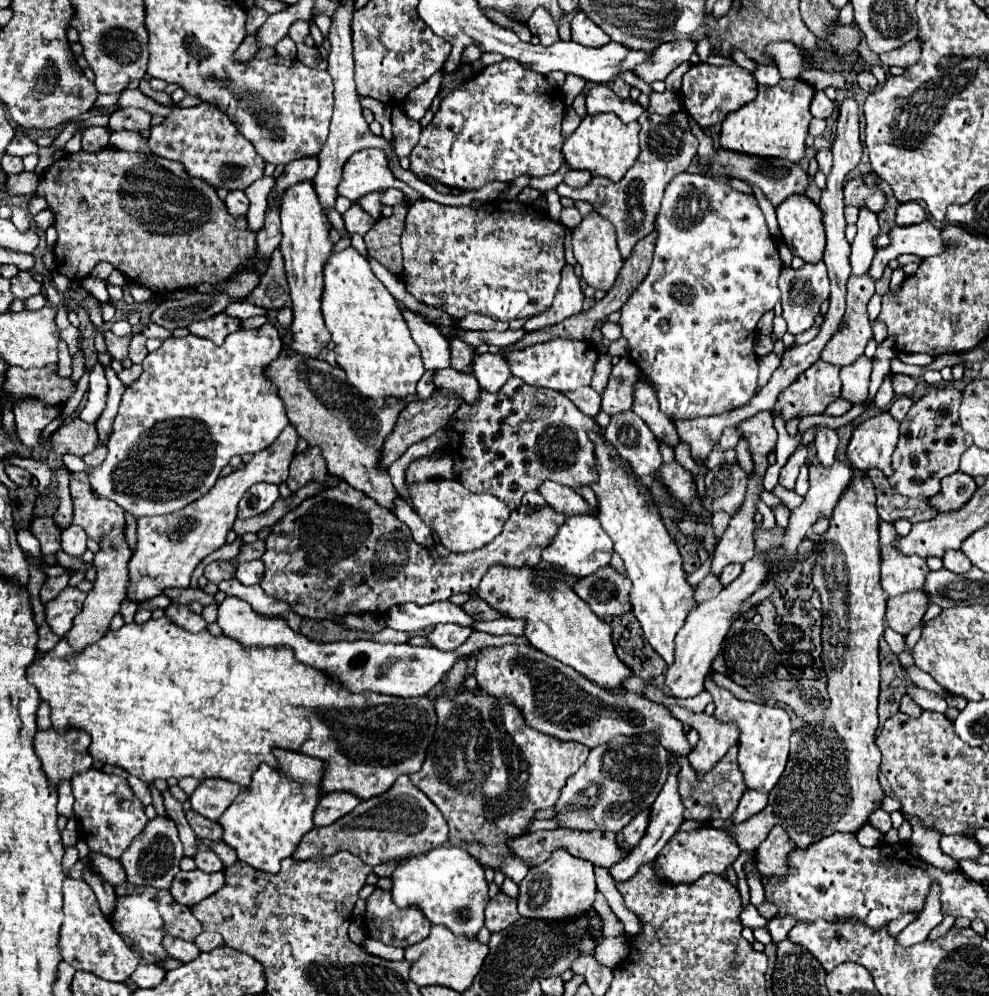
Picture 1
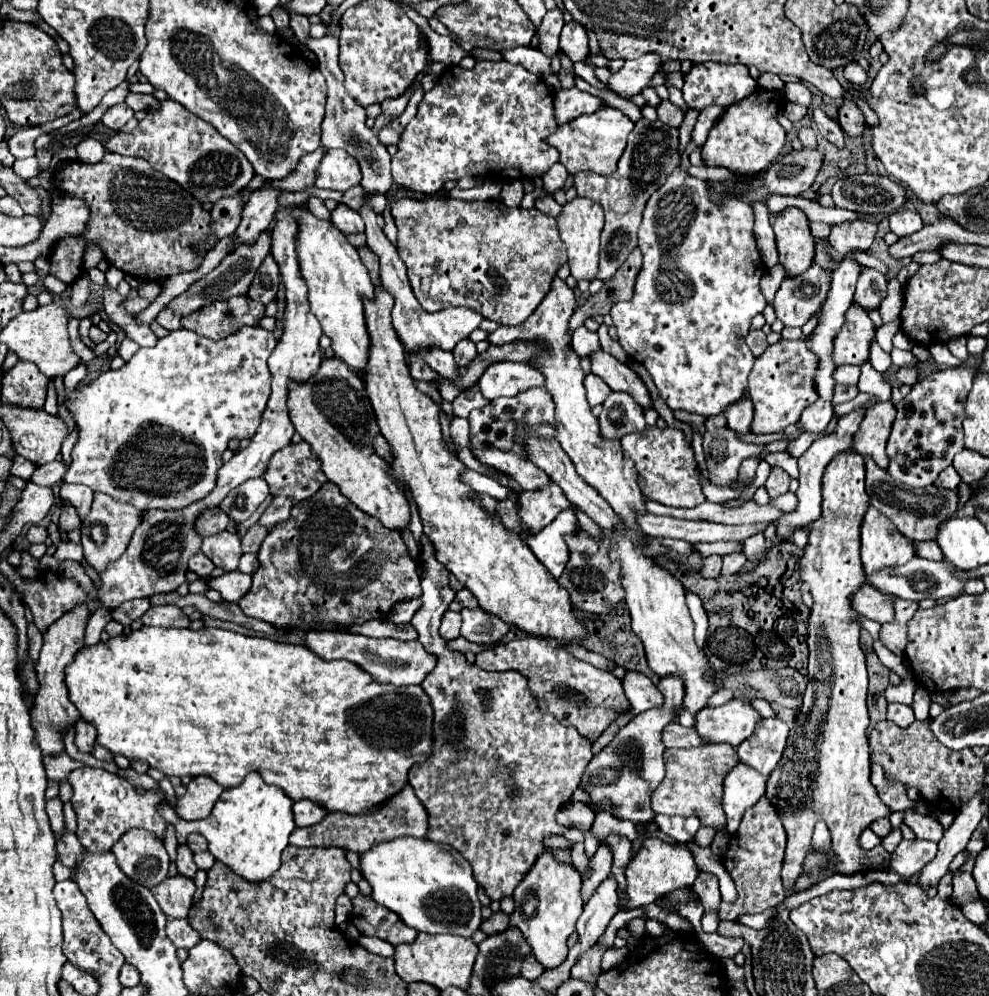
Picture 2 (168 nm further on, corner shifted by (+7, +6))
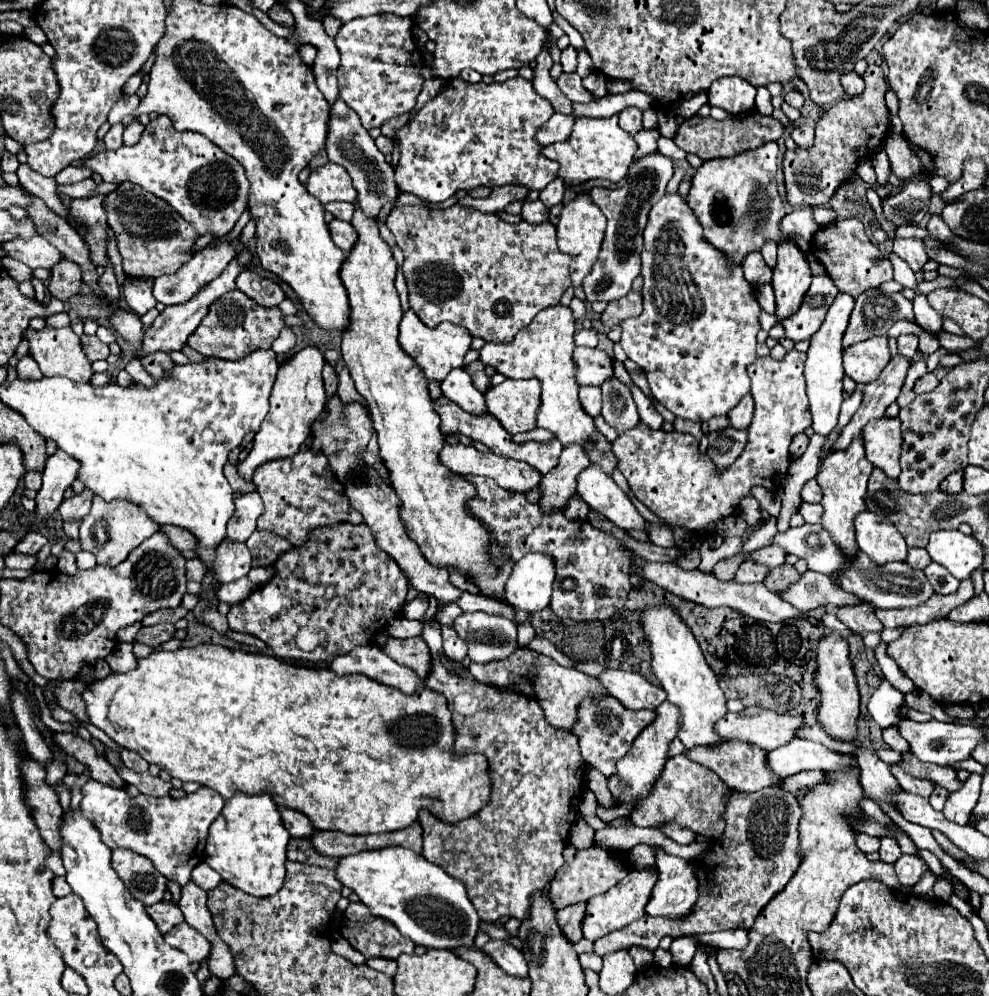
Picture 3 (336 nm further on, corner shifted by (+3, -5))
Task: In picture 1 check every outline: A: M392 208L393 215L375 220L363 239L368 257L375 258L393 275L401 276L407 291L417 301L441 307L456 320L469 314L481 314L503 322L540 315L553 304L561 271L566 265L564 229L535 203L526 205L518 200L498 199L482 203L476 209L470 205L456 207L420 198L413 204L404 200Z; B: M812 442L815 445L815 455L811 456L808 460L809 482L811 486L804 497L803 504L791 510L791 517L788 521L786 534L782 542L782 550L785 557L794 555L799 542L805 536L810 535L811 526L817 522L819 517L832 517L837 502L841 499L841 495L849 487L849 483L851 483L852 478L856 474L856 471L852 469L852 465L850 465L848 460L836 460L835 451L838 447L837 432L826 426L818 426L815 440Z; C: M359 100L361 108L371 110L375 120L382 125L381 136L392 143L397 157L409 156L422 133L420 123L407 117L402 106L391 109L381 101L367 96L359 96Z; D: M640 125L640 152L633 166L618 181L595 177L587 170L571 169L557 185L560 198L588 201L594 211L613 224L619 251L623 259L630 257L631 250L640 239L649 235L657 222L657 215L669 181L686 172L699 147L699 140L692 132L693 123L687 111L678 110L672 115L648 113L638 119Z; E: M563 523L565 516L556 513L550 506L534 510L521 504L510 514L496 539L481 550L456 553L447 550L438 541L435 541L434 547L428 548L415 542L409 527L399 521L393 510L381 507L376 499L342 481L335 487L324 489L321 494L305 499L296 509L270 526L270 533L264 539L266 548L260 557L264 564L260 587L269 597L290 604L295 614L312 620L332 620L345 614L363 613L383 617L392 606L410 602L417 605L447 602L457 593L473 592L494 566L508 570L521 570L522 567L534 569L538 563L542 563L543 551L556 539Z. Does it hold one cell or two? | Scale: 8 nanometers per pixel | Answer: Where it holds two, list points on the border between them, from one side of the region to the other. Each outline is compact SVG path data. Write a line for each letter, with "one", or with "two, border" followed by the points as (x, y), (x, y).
A: two, border (409, 204), (404, 219), (404, 229), (399, 238), (403, 267), (401, 276)
B: two, border (815, 453), (816, 459), (827, 469), (835, 459)
C: two, border (392, 109), (390, 113), (392, 142)
D: two, border (594, 178), (587, 185), (578, 188), (563, 182)
E: one

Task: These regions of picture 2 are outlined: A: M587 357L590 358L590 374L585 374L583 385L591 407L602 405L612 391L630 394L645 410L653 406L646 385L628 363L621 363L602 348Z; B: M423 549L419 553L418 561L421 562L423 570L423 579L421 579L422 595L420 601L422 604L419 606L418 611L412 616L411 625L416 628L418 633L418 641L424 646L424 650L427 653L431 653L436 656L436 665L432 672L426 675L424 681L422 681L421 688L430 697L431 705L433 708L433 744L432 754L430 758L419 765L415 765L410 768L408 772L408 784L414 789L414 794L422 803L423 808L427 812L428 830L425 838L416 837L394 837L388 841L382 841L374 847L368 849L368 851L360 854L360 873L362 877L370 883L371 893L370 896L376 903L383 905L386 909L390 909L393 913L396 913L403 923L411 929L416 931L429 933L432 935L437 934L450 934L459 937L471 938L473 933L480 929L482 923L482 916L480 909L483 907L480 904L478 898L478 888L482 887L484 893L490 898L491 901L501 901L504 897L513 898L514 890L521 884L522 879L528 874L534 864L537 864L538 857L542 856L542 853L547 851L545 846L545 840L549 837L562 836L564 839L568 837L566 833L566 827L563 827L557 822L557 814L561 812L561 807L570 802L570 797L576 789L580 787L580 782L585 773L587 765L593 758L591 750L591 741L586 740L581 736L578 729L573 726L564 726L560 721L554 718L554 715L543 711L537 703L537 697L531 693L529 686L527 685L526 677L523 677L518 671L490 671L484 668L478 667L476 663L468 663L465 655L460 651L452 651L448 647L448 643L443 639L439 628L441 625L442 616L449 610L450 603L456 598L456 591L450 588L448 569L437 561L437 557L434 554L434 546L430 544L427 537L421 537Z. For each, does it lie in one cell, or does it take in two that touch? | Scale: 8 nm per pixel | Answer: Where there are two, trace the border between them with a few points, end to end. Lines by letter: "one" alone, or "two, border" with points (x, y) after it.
A: two, border (590, 372), (598, 376), (612, 390)
B: two, border (425, 839), (454, 848), (470, 865), (473, 878), (478, 884)

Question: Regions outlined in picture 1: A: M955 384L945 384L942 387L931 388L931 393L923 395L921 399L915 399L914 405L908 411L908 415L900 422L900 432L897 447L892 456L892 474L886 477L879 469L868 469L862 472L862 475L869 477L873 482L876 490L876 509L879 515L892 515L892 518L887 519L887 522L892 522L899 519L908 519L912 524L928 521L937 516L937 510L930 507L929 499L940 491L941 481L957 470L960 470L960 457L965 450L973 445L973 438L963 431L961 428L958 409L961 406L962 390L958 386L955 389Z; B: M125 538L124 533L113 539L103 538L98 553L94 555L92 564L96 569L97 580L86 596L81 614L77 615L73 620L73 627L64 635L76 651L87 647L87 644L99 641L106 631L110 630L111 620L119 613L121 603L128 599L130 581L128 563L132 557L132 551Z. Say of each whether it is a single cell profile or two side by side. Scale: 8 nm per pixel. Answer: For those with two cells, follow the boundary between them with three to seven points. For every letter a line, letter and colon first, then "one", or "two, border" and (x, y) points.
A: two, border (888, 477), (889, 485), (898, 493), (905, 497), (928, 500)
B: one

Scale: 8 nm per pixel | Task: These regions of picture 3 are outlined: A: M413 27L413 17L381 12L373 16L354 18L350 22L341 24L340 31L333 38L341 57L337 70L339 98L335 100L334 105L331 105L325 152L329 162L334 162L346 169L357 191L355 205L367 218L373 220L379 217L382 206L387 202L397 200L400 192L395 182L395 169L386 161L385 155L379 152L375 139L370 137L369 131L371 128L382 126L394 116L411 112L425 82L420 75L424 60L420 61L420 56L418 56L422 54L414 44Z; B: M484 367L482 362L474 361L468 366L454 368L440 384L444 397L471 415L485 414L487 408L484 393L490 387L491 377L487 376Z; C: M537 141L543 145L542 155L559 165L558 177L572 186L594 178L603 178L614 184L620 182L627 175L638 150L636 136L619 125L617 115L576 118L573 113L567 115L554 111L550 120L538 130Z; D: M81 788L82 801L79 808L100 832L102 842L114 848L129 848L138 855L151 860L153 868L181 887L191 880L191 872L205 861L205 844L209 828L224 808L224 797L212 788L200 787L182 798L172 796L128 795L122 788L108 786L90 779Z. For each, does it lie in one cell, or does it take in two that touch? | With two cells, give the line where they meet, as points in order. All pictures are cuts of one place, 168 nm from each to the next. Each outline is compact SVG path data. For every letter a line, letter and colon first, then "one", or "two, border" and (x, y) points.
A: two, border (339, 97), (356, 112), (361, 125), (368, 131)
B: two, border (465, 367), (465, 371), (471, 378), (473, 385), (483, 393)
C: two, border (577, 118), (567, 138), (543, 146)
D: one

